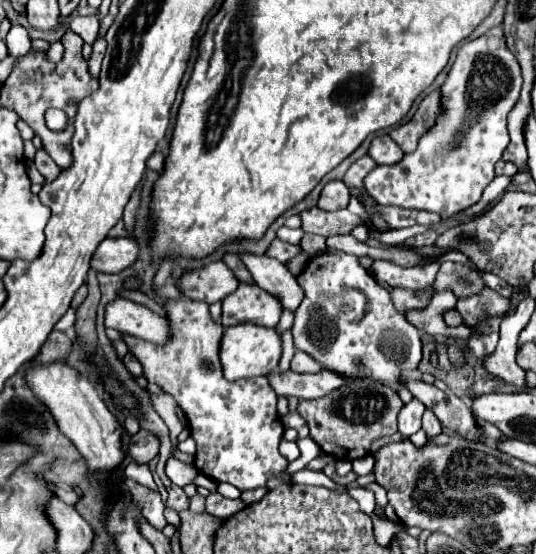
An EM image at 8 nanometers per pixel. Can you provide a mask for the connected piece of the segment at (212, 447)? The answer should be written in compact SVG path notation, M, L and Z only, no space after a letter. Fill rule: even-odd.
M179 296L177 300L165 300L165 312L171 330L167 344L153 344L129 334L123 334L123 342L141 362L147 382L171 394L185 410L191 436L197 442L197 470L215 482L229 482L241 492L265 486L271 476L289 480L289 476L283 474L289 462L279 454L279 442L285 428L275 410L277 394L267 378L225 380L219 362L223 326L211 320L209 304Z

